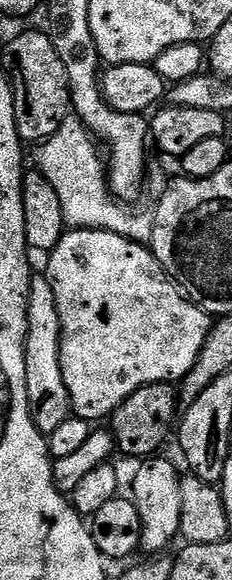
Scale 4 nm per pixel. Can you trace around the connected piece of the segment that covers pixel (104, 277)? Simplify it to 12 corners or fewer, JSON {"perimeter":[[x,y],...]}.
{"perimeter":[[68,230],[46,256],[76,419],[178,384],[212,316],[150,246]]}

